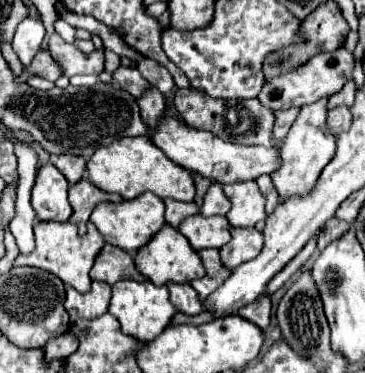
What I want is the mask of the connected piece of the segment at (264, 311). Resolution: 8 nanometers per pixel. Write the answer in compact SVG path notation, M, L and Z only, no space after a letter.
M259 295L259 299L255 299L253 303L249 303L247 307L241 307L239 315L243 319L255 323L261 331L265 331L269 327L269 315L271 315L271 299L269 299L269 295Z

